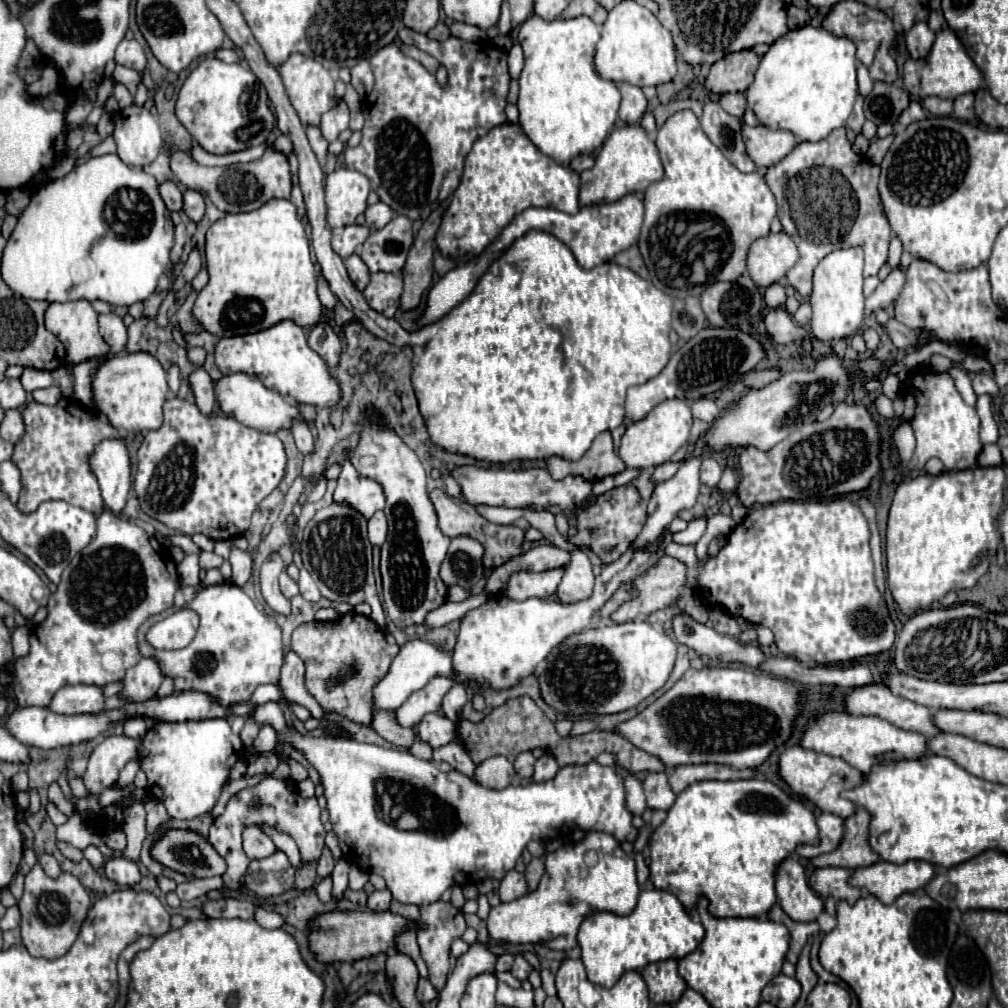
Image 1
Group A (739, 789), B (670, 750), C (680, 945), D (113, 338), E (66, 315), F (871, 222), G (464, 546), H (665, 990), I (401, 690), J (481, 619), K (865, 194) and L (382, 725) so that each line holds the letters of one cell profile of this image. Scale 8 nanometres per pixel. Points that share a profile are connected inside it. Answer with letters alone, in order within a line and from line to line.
A
B
C
D
E
F K
G
H
I
J
L

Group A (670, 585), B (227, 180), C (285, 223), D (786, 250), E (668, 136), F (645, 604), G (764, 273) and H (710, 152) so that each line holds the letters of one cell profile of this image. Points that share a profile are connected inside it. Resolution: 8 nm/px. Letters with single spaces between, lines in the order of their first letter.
A F
B
C
D G
E H

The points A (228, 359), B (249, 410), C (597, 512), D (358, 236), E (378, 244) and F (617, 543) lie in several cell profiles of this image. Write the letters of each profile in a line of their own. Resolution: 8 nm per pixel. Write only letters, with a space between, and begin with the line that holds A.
A
B
C F
D
E

